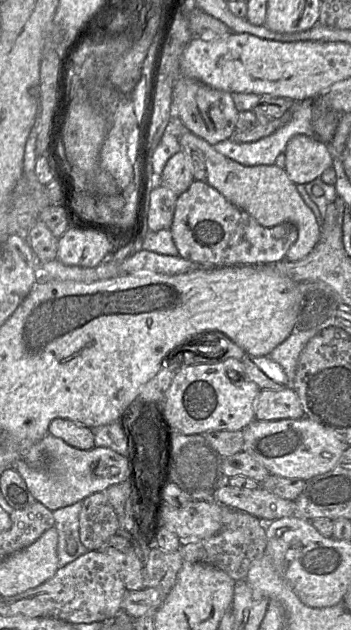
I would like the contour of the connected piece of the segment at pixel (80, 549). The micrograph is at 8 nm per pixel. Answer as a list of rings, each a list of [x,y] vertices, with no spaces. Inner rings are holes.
[[[82,501],[52,511],[55,520],[55,527],[58,532],[57,556],[58,568],[74,561],[88,550],[80,541],[79,537],[79,513],[82,508]],[[73,537],[77,543],[77,550],[74,554],[67,551],[67,538]]]

